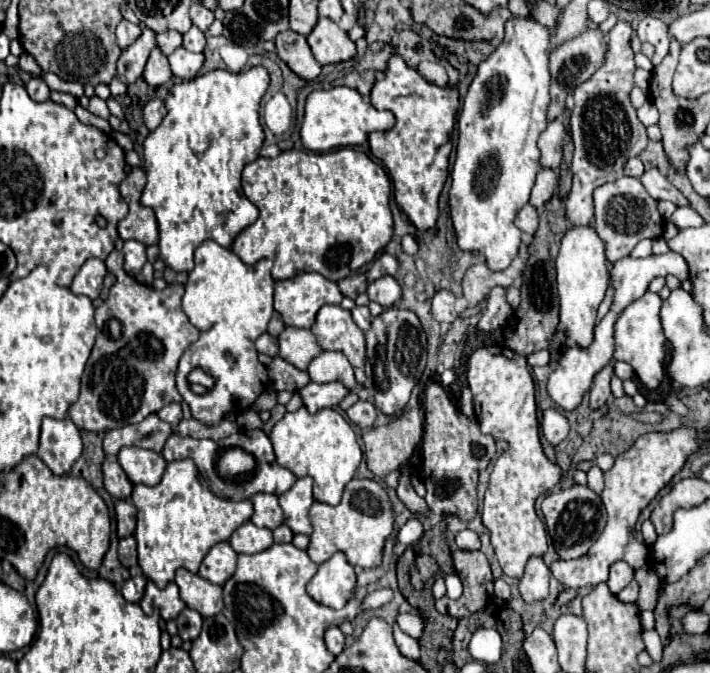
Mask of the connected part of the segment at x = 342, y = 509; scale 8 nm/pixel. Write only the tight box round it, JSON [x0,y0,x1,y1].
[308,479,394,567]

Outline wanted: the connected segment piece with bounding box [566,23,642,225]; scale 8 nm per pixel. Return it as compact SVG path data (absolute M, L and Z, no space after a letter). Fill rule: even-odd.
M616 23L616 27L606 35L608 49L602 65L594 75L574 89L574 109L570 117L570 131L574 141L574 159L572 159L572 191L566 197L566 217L572 225L592 225L594 223L594 205L592 191L608 181L616 181L624 175L624 166L628 161L628 151L636 145L640 137L640 121L636 109L630 105L630 89L634 87L634 53L630 47L632 27L630 23ZM608 111L612 123L612 143L608 147Z

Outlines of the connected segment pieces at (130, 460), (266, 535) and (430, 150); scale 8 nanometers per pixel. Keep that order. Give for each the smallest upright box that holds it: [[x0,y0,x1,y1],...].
[[118,447,166,485],[230,521,272,553],[368,55,458,231]]

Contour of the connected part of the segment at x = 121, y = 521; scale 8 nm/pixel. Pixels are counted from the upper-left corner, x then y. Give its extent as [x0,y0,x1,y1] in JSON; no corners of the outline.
[114,499,136,537]

